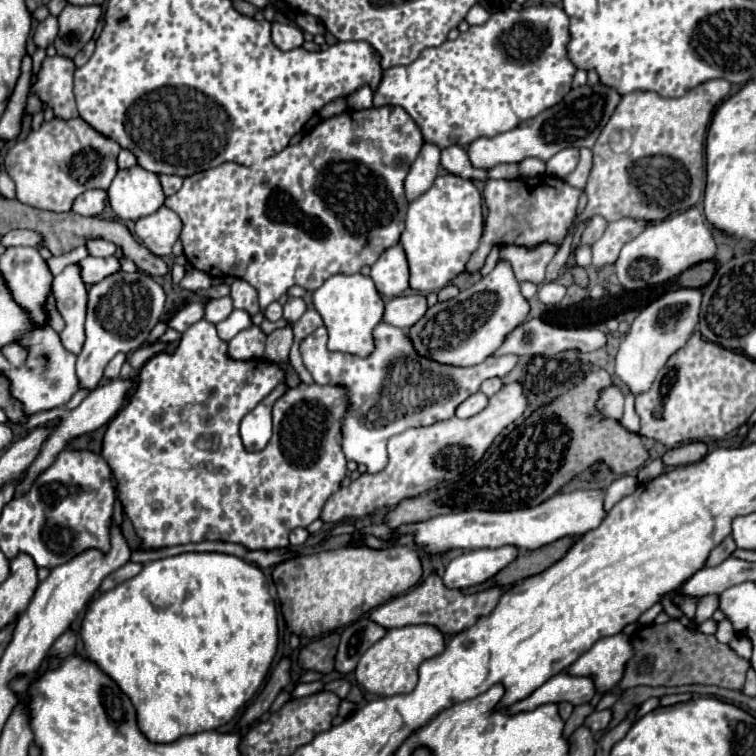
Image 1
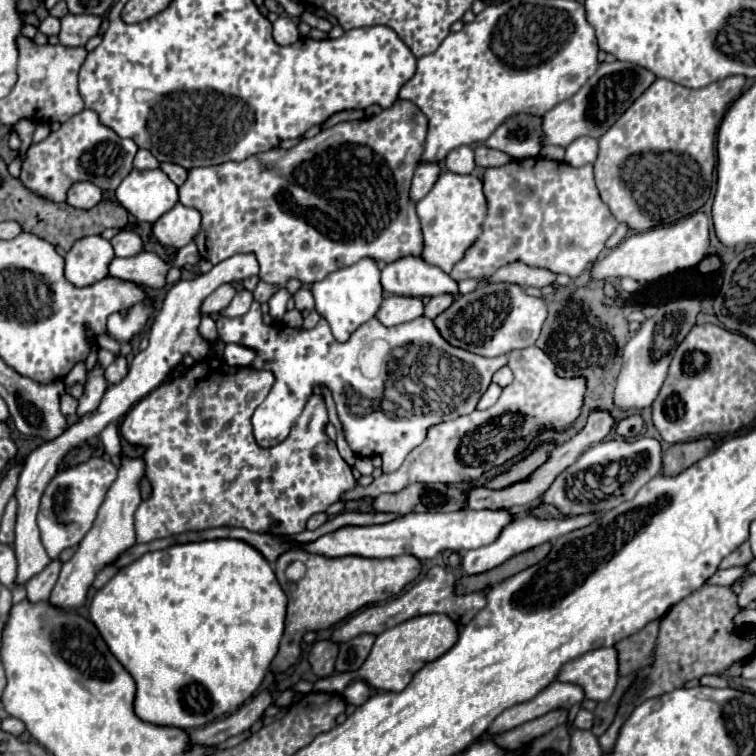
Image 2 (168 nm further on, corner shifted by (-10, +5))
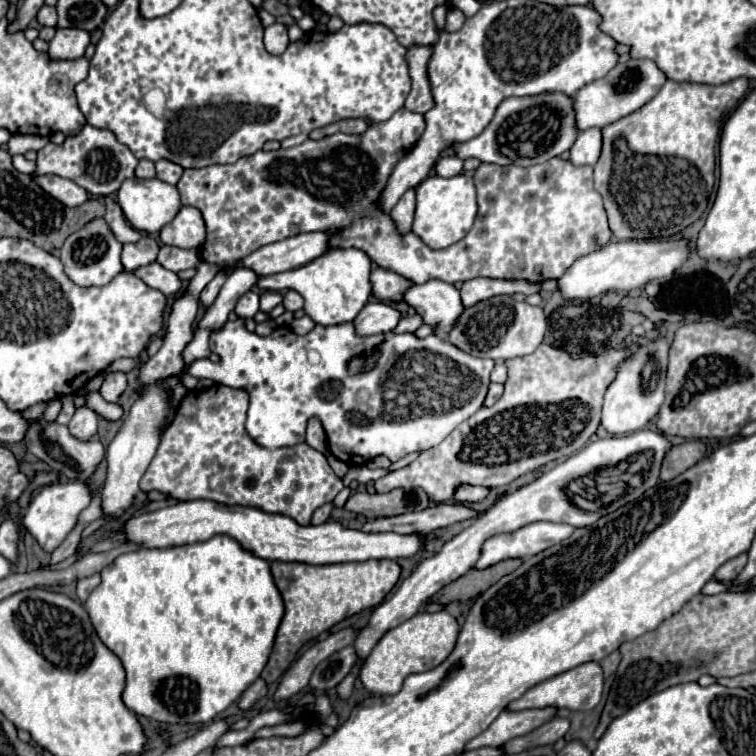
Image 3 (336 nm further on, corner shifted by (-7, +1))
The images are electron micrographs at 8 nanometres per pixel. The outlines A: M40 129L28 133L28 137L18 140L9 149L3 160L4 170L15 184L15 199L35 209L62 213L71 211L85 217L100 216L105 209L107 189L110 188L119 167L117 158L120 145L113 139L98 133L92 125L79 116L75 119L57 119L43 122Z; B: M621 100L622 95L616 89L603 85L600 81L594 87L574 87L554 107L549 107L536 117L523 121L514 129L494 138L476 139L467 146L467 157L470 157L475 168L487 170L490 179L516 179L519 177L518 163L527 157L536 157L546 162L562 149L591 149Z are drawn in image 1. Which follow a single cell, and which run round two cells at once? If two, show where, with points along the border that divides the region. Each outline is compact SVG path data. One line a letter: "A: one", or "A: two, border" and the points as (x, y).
A: two, border (106, 191), (97, 187), (86, 189), (73, 201), (71, 209)
B: two, border (517, 164), (500, 163), (487, 170)

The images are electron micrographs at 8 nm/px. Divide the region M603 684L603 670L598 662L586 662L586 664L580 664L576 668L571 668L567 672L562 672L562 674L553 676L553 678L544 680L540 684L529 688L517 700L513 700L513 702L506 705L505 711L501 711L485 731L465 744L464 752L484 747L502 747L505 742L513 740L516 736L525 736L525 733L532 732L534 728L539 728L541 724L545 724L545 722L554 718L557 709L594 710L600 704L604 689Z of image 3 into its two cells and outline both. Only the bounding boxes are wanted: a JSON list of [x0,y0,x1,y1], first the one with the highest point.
[[505,662,604,712],[464,707,556,752]]

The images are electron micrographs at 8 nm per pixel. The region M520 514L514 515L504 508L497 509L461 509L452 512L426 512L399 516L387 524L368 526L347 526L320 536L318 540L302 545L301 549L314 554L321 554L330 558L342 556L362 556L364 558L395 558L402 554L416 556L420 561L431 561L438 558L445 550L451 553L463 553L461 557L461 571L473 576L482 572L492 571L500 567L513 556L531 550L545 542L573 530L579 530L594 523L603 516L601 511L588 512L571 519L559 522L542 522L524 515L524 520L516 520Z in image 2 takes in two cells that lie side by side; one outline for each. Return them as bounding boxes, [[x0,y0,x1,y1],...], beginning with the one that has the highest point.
[[301,508,520,561],[461,511,603,576]]

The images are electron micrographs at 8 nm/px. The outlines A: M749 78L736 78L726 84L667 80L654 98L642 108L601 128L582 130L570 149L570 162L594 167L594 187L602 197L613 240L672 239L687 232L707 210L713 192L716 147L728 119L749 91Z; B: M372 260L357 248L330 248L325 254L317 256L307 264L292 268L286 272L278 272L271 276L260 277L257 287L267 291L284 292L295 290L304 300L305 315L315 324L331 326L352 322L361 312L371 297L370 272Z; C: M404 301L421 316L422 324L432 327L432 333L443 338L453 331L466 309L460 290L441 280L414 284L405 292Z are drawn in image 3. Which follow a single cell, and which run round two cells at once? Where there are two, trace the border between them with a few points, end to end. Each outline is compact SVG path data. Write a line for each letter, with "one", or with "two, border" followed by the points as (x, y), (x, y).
A: two, border (602, 129), (601, 151), (594, 166)
B: one
C: one

